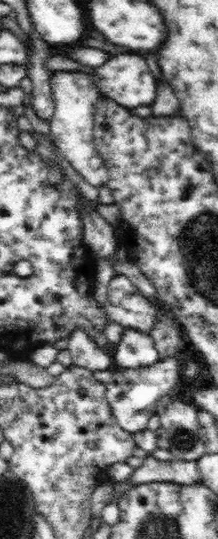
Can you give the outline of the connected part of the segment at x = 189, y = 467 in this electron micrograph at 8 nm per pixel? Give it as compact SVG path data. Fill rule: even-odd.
M147 456L144 463L134 469L130 481L135 486L148 482L173 482L174 484L191 485L200 483L201 475L197 462L194 460L159 461Z

